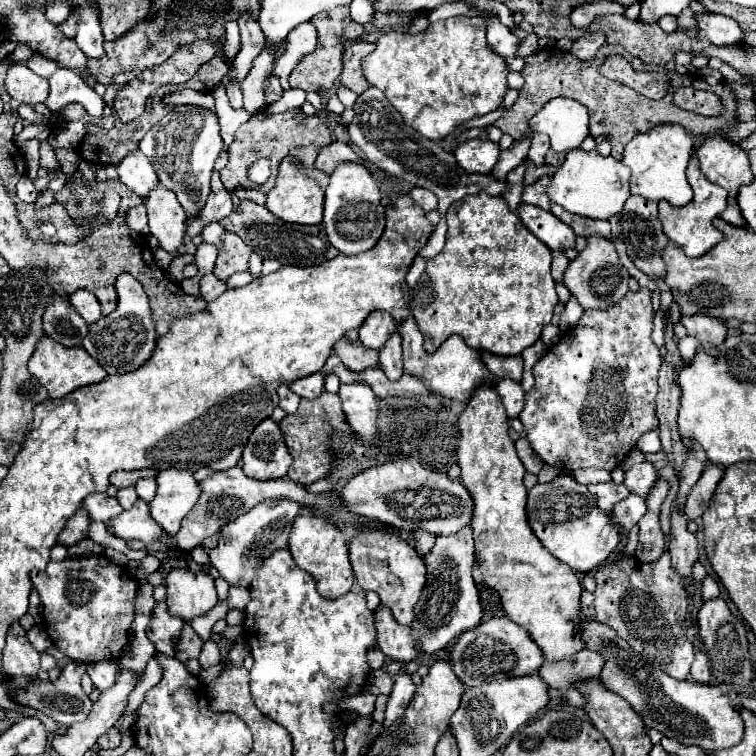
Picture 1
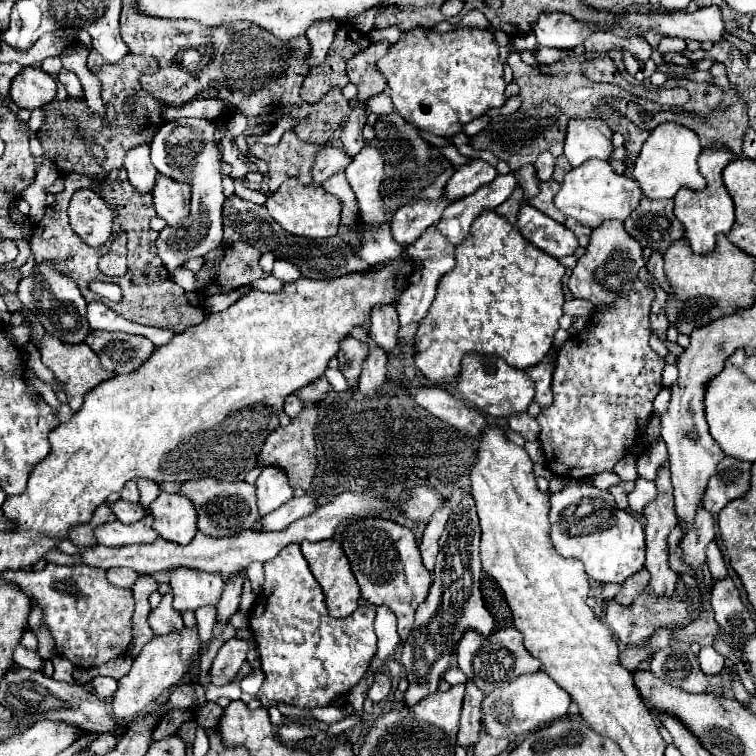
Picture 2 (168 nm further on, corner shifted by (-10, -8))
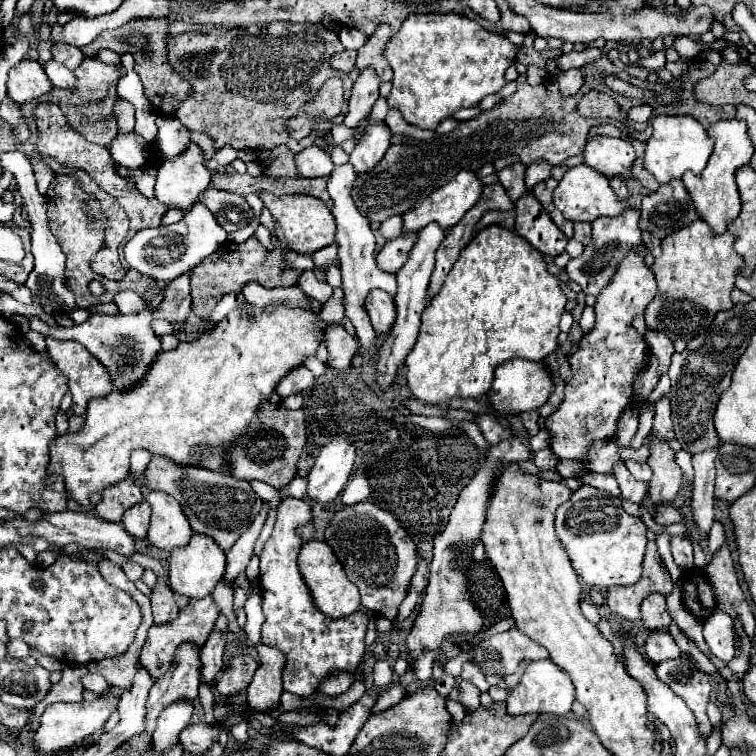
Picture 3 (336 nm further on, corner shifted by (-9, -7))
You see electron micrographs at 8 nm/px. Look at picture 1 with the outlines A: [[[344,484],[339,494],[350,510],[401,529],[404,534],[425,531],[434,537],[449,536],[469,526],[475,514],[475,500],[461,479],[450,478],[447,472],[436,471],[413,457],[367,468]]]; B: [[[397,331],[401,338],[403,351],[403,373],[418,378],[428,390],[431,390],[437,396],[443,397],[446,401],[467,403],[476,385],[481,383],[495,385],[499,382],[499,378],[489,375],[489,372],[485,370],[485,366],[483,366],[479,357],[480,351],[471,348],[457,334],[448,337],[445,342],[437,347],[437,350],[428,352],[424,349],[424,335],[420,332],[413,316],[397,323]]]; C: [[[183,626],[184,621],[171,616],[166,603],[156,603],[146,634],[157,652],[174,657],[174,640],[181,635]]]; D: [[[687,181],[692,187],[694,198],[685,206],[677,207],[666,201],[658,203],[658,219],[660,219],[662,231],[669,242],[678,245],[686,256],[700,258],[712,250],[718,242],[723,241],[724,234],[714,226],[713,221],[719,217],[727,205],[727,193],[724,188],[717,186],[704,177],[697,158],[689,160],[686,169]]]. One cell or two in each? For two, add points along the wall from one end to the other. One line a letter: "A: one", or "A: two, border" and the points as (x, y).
A: one
B: one
C: one
D: one

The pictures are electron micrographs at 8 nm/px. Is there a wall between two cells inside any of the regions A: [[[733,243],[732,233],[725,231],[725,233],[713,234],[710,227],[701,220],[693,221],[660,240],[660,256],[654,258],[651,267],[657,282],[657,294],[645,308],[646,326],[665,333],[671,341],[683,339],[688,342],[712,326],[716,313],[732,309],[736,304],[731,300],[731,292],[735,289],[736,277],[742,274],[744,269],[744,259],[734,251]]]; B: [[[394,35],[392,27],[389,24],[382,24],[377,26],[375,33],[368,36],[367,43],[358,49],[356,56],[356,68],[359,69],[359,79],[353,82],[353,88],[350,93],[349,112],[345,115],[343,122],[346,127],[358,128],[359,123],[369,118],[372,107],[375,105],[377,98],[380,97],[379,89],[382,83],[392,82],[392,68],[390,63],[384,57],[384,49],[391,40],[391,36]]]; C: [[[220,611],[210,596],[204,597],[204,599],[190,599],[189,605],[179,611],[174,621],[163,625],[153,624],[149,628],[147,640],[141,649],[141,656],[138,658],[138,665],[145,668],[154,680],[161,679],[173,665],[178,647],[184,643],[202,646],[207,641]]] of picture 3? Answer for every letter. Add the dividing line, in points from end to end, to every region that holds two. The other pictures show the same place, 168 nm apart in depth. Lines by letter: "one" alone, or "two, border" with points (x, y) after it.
A: one
B: two, border (359, 71), (371, 67), (382, 82)
C: one

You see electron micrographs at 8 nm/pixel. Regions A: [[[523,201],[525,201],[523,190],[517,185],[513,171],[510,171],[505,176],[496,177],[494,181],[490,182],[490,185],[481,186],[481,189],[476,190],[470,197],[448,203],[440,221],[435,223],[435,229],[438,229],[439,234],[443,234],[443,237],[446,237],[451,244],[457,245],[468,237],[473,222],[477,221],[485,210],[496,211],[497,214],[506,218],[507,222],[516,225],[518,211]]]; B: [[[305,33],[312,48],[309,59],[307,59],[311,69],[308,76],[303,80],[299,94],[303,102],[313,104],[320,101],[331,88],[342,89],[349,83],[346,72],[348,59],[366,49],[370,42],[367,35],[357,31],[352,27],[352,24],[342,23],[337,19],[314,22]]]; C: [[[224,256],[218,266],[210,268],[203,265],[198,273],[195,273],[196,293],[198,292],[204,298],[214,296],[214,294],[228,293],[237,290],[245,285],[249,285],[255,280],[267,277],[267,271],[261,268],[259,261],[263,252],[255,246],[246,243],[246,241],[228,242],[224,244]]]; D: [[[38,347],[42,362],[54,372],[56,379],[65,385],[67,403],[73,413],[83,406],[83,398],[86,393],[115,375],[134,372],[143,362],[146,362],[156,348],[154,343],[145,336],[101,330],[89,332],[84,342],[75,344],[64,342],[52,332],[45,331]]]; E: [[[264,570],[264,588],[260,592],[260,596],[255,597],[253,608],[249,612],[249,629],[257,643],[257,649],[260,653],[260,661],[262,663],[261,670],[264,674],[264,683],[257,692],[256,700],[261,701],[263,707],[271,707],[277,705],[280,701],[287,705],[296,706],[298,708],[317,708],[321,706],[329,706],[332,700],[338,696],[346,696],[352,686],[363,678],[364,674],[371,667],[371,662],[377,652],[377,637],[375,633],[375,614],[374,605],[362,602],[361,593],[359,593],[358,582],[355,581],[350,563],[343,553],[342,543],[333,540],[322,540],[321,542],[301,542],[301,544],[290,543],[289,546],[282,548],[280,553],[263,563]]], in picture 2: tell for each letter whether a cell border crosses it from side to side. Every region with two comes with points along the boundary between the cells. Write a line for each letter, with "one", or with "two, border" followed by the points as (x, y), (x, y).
A: two, border (517, 185), (506, 199), (495, 210)
B: two, border (343, 23), (337, 29), (324, 59), (318, 65), (311, 67)
C: one
D: two, border (84, 341), (97, 356), (100, 363), (115, 374)
E: two, border (299, 544), (303, 558), (322, 590), (326, 609), (333, 617), (345, 617), (361, 601)

